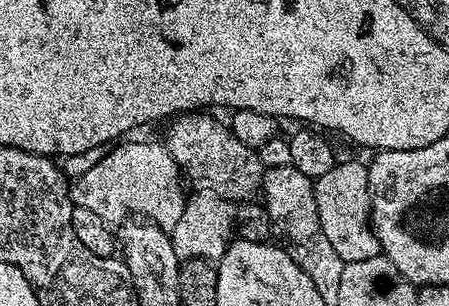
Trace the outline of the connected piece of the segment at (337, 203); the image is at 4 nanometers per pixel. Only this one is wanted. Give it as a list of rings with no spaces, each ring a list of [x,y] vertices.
[[[356,159],[337,161],[334,169],[322,173],[314,180],[314,205],[318,205],[318,221],[330,249],[338,253],[342,262],[370,261],[370,257],[381,254],[380,242],[372,229],[372,202],[370,201],[370,177],[368,163]]]

